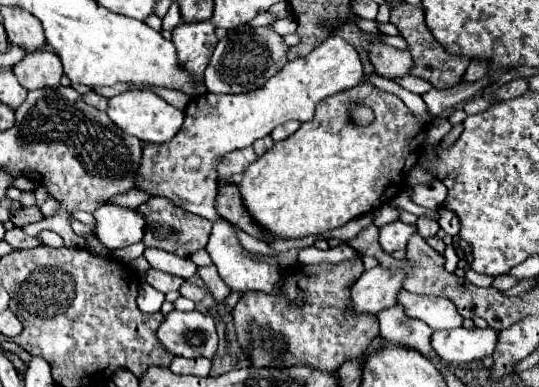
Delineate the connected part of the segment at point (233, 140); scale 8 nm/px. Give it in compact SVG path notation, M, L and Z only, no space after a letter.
M329 35L307 57L289 61L285 69L273 75L263 87L239 95L199 95L185 107L185 123L181 131L165 145L143 147L141 171L137 173L137 187L149 195L167 197L177 207L205 217L217 219L217 163L229 151L251 147L253 141L269 135L285 121L311 121L315 105L335 93L347 91L363 81L361 61L357 51L339 35Z

